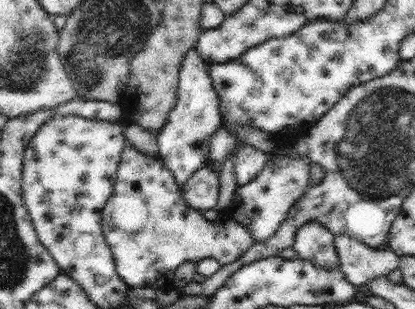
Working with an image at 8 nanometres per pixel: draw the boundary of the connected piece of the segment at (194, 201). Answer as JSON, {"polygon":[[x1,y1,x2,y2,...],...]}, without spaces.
{"polygon":[[210,166,196,170,182,184,185,202,199,212,216,207,219,197,219,174]]}

